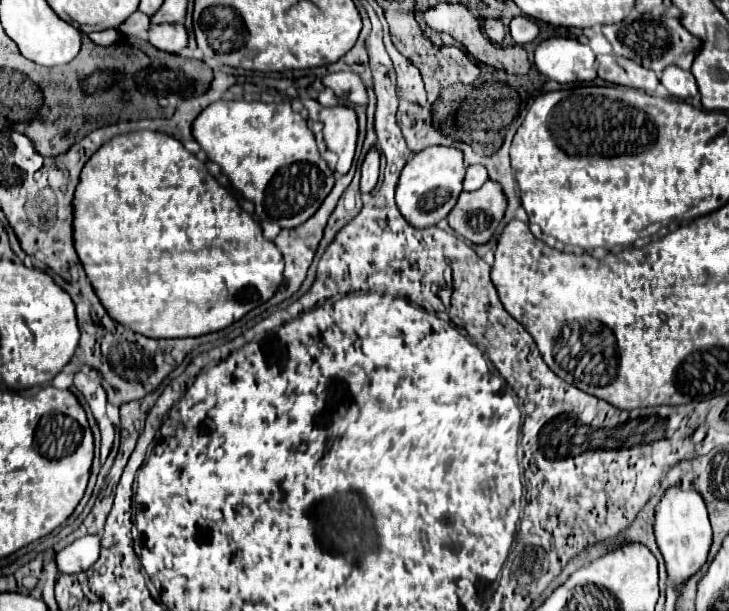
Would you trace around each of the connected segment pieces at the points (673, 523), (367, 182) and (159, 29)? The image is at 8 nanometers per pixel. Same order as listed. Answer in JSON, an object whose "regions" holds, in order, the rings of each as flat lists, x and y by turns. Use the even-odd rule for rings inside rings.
{"regions":[[[673,486,663,494,655,514,655,538,665,560,667,578,673,582,675,594,679,594,683,584,707,562,711,548,709,514,697,490,683,490,681,486]],[[371,148,363,160,361,166,361,192,369,194,373,190,373,186,377,184,377,176,379,176,379,148]],[[157,24,149,28,149,42,163,52,181,52,187,46,187,30,181,24]]]}

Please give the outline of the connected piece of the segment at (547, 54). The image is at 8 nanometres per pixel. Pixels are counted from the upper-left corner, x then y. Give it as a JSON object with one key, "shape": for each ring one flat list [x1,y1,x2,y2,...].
{"shape":[[573,38,543,40,535,50,535,66,541,74,561,84,597,78,593,50]]}

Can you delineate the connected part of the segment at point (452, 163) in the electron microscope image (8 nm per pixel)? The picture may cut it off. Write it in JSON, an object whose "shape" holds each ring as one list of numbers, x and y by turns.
{"shape":[[431,146,425,152,413,154,413,158,405,164,401,172,395,192,395,200,403,218,415,228,427,228,443,220,453,210,457,196,461,194,463,176,465,176,463,152,457,148]]}

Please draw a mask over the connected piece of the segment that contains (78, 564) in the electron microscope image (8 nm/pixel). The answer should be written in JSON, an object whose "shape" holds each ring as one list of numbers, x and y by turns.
{"shape":[[83,536,57,554,61,574,79,574,93,566,99,558,99,536]]}

